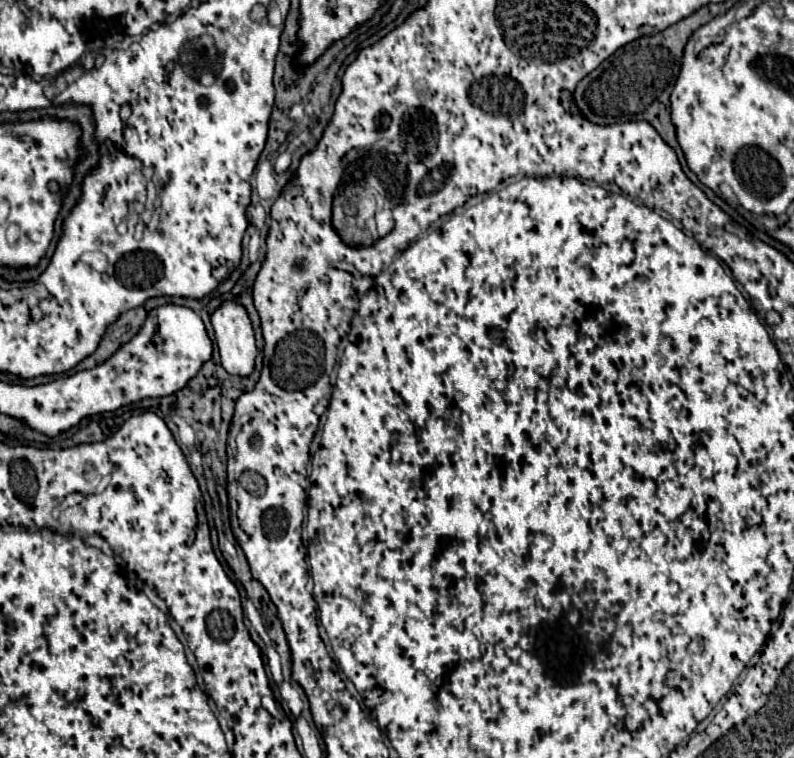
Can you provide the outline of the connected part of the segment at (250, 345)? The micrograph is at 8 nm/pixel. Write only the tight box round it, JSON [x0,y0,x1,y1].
[211,302,255,376]

